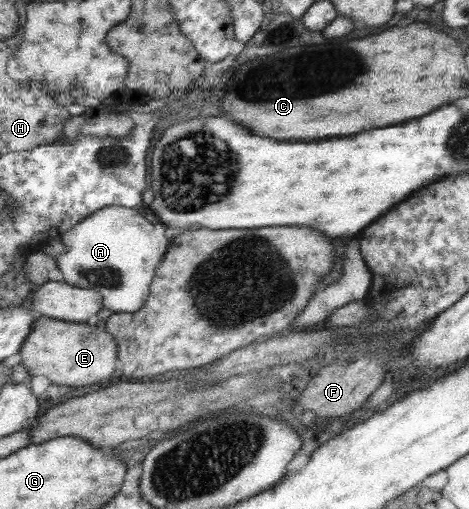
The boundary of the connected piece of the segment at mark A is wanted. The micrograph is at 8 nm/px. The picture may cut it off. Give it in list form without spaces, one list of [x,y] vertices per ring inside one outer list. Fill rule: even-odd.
[[[104,207],[61,235],[66,251],[56,257],[55,264],[64,283],[96,290],[111,313],[132,313],[144,305],[150,282],[165,256],[165,228],[146,207]]]

